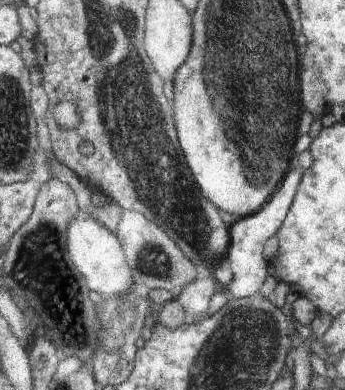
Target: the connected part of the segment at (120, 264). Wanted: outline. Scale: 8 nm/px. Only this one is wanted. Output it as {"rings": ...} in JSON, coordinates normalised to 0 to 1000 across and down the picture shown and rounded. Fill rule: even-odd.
{"rings":[[[217,554],[212,564],[200,564],[200,579],[188,590],[188,615],[209,677],[246,713],[252,733],[270,749],[293,759],[328,759],[328,754],[357,754],[386,733],[386,708],[345,613],[296,572],[278,569],[267,556]]]}

